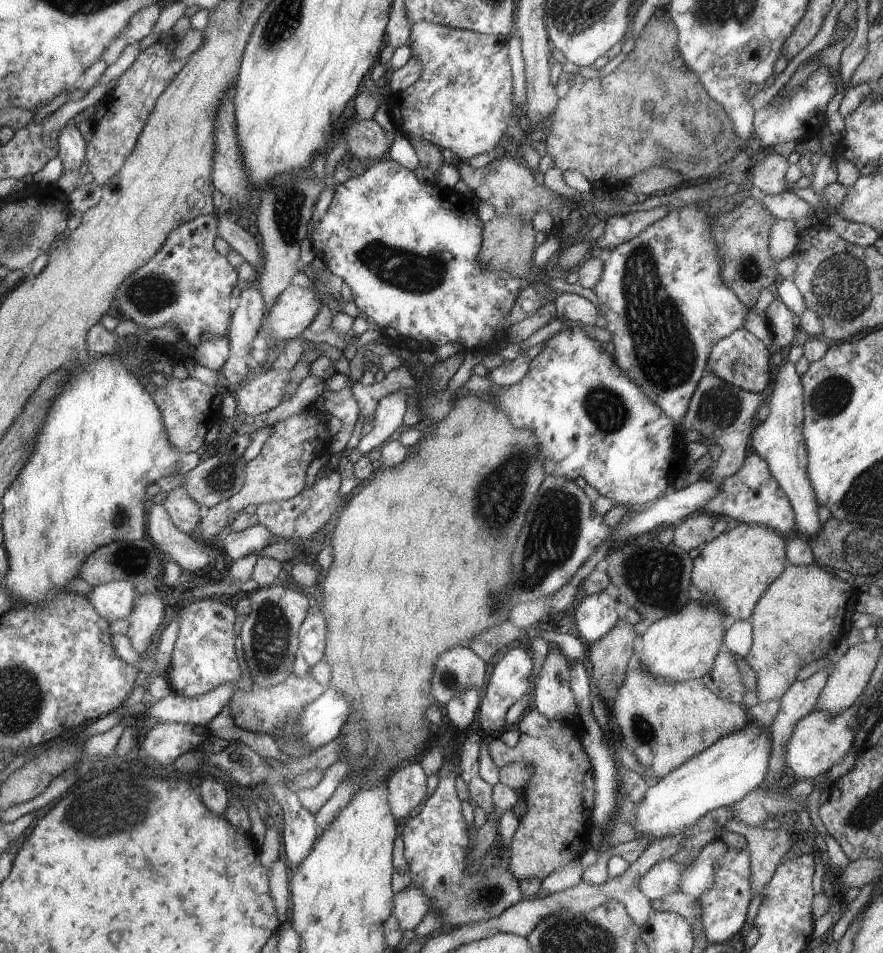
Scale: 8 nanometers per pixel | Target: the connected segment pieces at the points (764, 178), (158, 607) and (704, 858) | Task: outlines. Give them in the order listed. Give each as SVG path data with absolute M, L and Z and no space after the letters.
M772 152L764 154L762 166L757 167L754 176L750 179L752 185L768 194L778 194L790 188L785 180L785 174L790 168L788 157Z
M142 593L137 598L133 611L127 616L129 621L126 636L130 638L135 650L144 655L148 652L154 634L160 630L166 614L166 604L158 595Z
M717 838L714 842L705 845L700 850L700 855L694 858L694 862L688 864L681 878L681 890L684 894L690 894L695 899L708 892L715 879L715 862L726 854L728 844Z

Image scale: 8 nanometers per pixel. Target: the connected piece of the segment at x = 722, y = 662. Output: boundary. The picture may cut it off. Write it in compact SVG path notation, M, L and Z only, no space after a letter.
M720 652L712 670L702 680L722 699L733 700L734 703L740 704L744 700L747 688L740 678L736 658L737 655L732 652Z

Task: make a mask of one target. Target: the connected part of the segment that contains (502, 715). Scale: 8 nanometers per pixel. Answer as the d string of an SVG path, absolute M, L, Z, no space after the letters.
M524 645L520 647L511 646L505 650L495 661L491 670L490 682L483 690L482 704L478 709L477 720L475 726L485 732L492 734L494 730L500 730L506 724L506 710L516 702L523 698L522 694L530 688L530 674L532 674L532 660L528 658Z

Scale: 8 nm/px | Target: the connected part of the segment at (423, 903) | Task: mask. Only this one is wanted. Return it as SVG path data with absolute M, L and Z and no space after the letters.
M410 884L396 895L393 915L403 931L414 929L430 911L430 903L422 888Z

